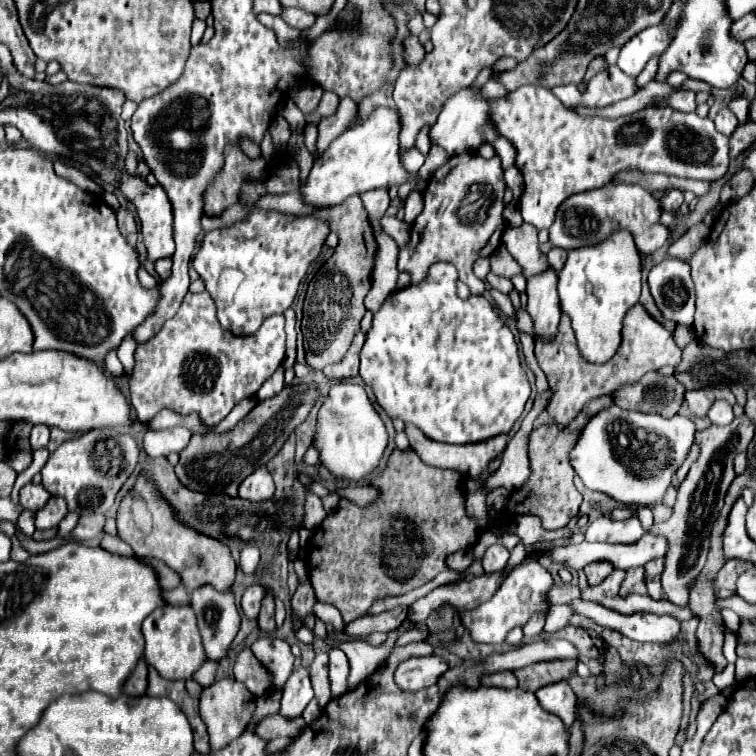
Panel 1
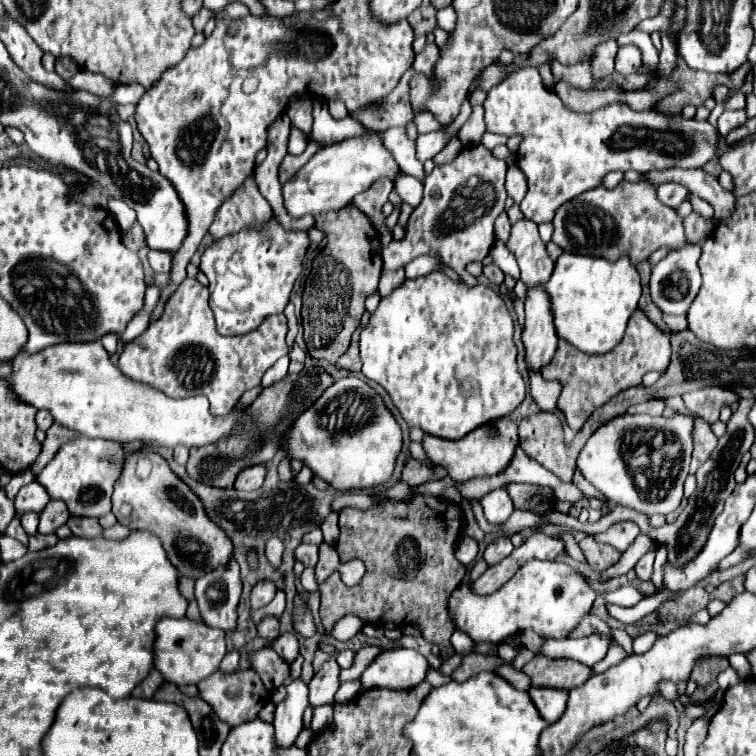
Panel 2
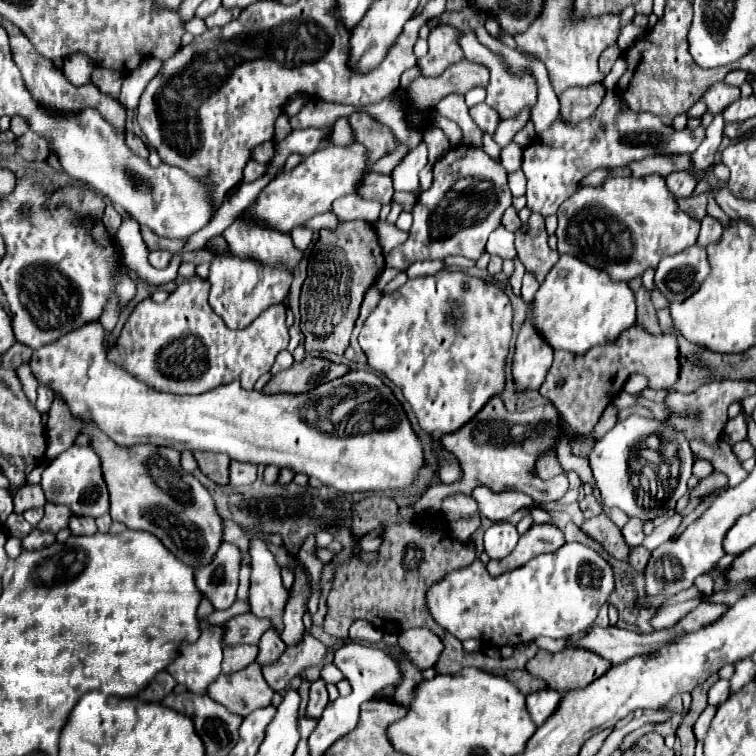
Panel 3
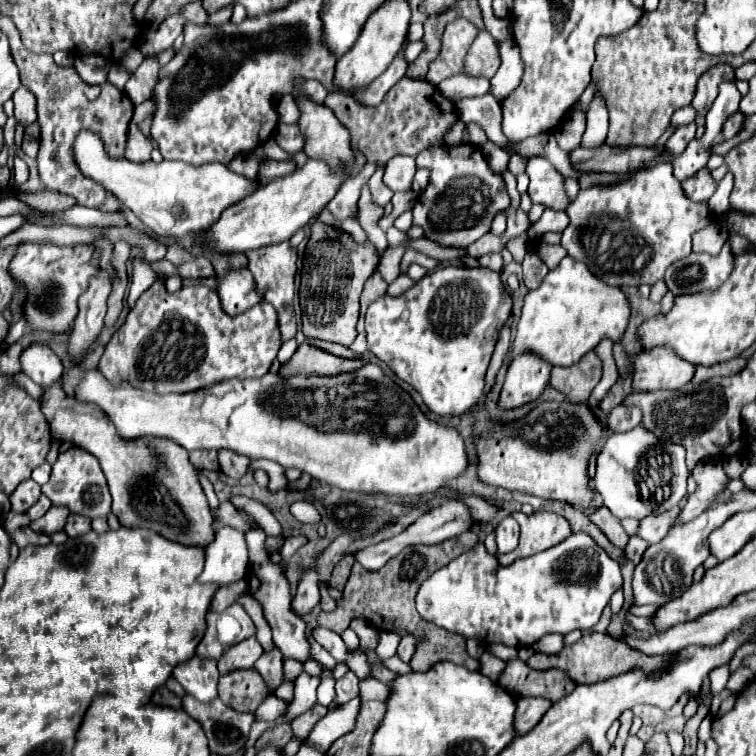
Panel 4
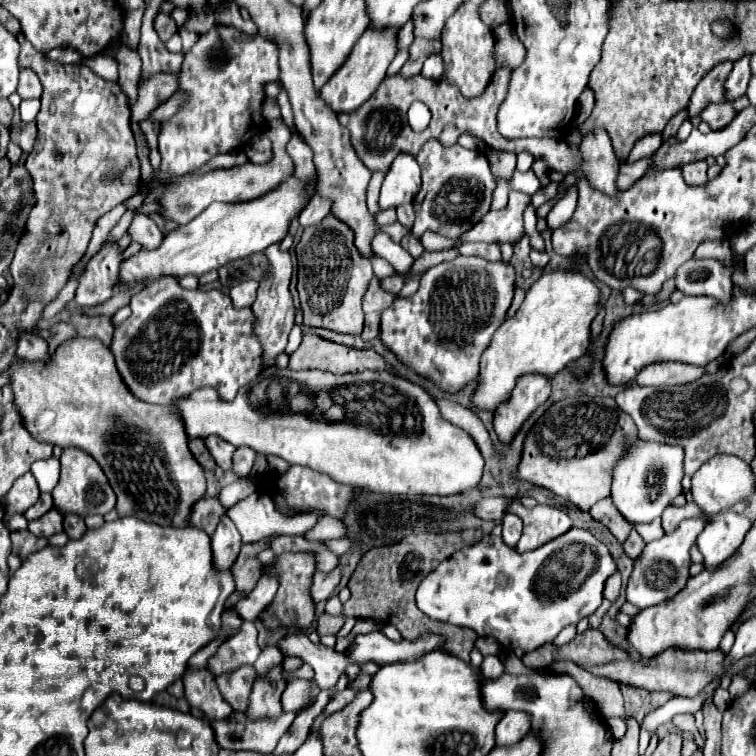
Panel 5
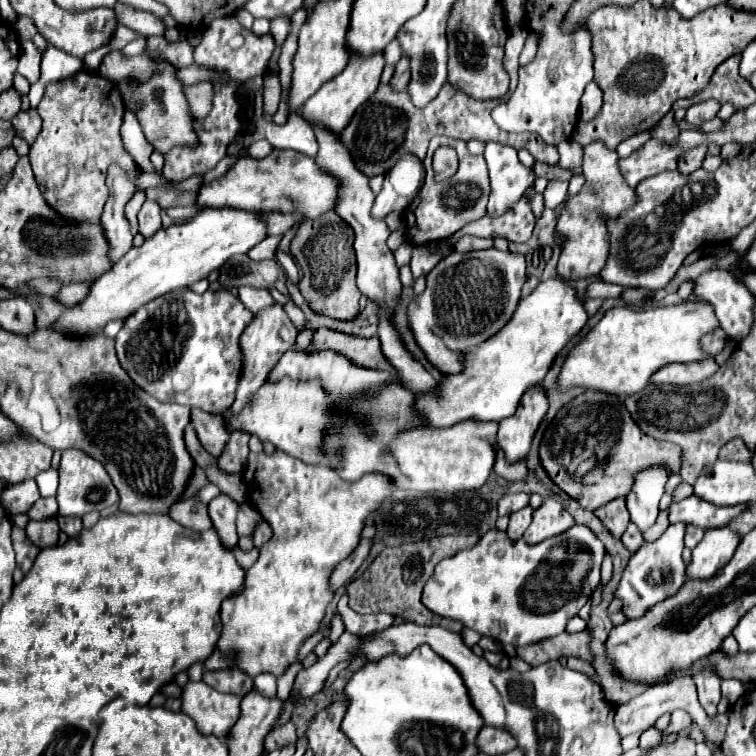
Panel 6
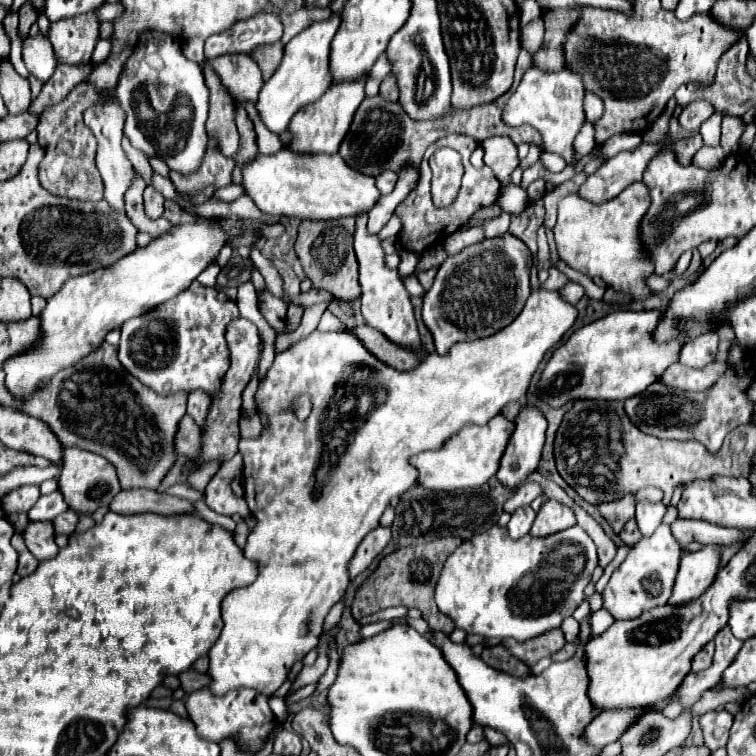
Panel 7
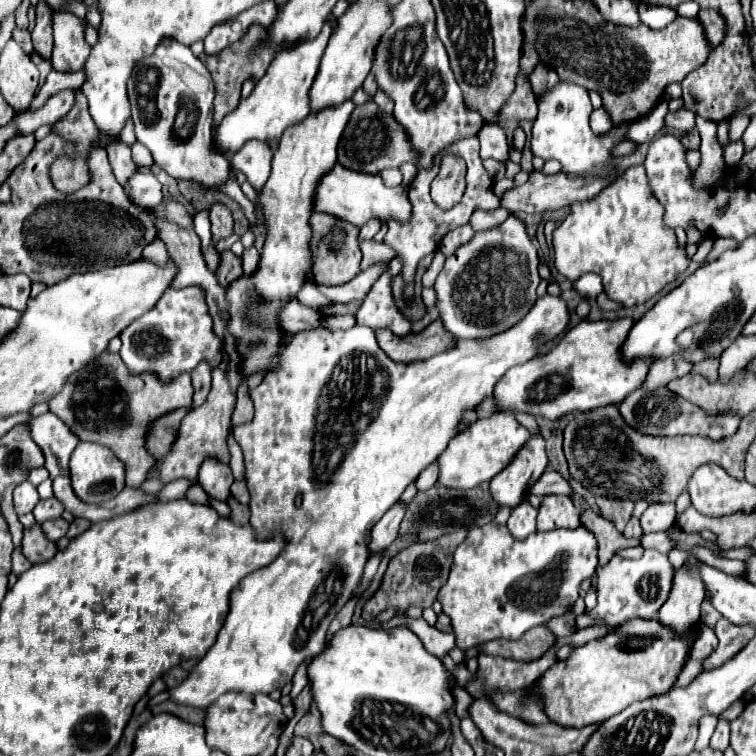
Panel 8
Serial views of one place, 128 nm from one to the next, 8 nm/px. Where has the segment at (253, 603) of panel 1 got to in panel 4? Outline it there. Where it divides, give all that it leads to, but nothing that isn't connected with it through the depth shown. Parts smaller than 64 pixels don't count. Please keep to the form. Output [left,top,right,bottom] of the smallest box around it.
[240,510,310,662]

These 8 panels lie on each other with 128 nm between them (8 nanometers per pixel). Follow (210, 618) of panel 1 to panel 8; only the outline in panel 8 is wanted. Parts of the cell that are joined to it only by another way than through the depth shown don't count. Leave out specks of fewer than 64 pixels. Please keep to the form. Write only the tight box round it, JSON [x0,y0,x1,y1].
[198,458,234,500]

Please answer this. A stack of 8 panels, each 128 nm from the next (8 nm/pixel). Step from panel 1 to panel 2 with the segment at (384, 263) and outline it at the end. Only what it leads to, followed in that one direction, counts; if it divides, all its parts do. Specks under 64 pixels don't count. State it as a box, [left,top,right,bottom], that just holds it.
[378,270,406,296]

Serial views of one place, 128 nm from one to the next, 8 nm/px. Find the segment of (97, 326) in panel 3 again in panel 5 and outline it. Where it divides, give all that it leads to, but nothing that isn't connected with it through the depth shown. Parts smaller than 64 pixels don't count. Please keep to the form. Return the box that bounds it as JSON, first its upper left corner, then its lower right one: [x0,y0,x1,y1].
[74,242,484,496]

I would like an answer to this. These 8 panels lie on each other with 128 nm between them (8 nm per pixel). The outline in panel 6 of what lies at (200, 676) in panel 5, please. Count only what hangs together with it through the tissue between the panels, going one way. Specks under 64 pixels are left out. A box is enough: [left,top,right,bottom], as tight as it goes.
[182,682,242,738]

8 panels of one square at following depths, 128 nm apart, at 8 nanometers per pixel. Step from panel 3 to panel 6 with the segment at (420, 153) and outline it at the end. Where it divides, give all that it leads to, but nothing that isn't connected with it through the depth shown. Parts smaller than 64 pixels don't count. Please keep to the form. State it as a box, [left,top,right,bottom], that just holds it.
[372,176,416,220]

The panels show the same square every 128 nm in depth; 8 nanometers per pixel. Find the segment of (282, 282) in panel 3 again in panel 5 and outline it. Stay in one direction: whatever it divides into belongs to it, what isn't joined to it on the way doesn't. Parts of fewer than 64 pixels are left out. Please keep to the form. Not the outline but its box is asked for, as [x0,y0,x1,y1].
[230,280,258,308]

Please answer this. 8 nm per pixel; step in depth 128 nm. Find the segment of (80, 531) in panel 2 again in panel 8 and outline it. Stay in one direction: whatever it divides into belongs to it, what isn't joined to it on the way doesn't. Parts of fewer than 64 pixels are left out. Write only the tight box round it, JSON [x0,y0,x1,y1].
[42,518,68,540]

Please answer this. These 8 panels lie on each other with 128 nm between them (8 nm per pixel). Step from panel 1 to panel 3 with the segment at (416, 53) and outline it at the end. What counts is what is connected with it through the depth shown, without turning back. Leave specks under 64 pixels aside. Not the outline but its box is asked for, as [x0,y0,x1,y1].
[418,24,464,78]

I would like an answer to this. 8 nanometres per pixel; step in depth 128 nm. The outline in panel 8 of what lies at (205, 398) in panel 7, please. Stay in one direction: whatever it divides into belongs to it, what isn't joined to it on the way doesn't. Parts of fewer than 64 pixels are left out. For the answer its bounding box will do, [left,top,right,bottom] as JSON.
[192,362,212,408]

